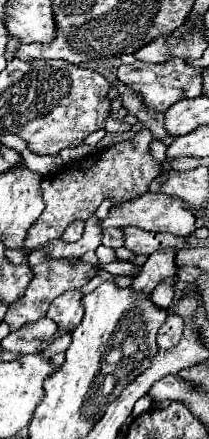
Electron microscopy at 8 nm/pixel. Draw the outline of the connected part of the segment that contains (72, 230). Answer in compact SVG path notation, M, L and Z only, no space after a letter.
M74 220L74 222L70 222L70 226L64 230L62 240L64 240L64 242L74 242L74 240L80 240L82 232L84 232L84 222L82 222L82 220Z

